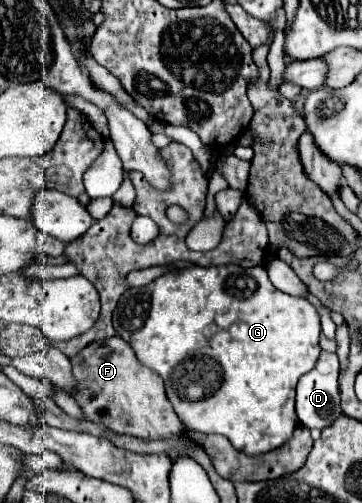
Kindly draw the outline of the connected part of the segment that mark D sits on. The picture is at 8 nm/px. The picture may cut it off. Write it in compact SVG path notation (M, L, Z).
M321 352L317 366L299 378L297 416L309 430L323 430L343 414L339 408L339 360L335 354Z

